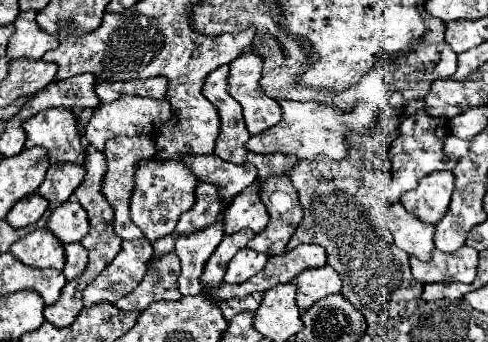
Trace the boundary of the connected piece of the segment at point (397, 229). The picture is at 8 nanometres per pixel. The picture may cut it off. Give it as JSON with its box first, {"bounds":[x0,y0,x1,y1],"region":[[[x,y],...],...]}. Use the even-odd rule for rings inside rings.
{"bounds":[387,202,433,262],"region":[[[399,202],[393,204],[387,212],[387,228],[395,236],[395,244],[405,250],[409,256],[415,256],[427,262],[433,254],[433,224],[425,224],[413,214],[409,214]]]}

